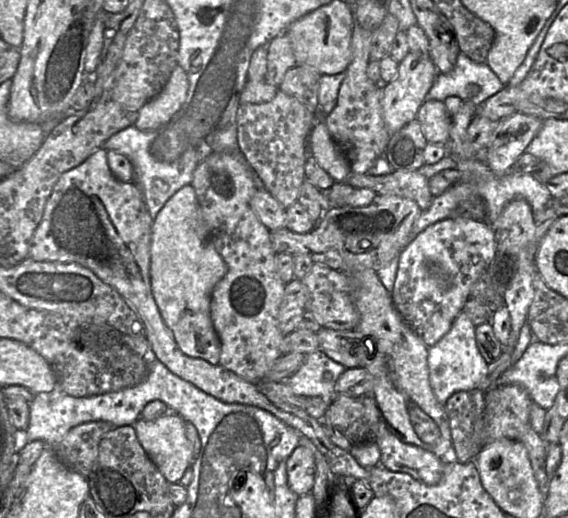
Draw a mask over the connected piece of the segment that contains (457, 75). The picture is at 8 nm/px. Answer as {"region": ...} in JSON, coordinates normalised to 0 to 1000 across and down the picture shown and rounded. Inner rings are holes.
{"region":[[[810,100],[796,137],[769,143],[750,193],[782,195],[790,185],[806,185],[815,195],[829,191],[842,205],[887,168],[857,122],[840,124]],[[826,162],[845,166],[836,187],[827,189],[822,178]]]}

